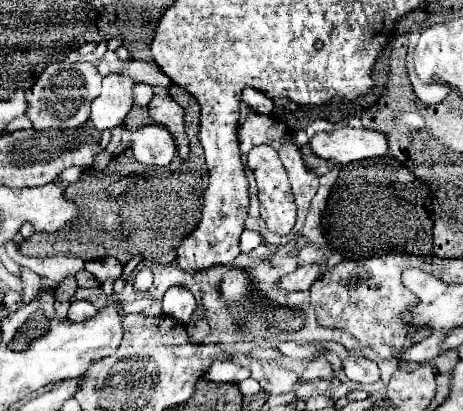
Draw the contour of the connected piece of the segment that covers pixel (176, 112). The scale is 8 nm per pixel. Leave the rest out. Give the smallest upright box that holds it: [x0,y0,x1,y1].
[150,87,186,151]

